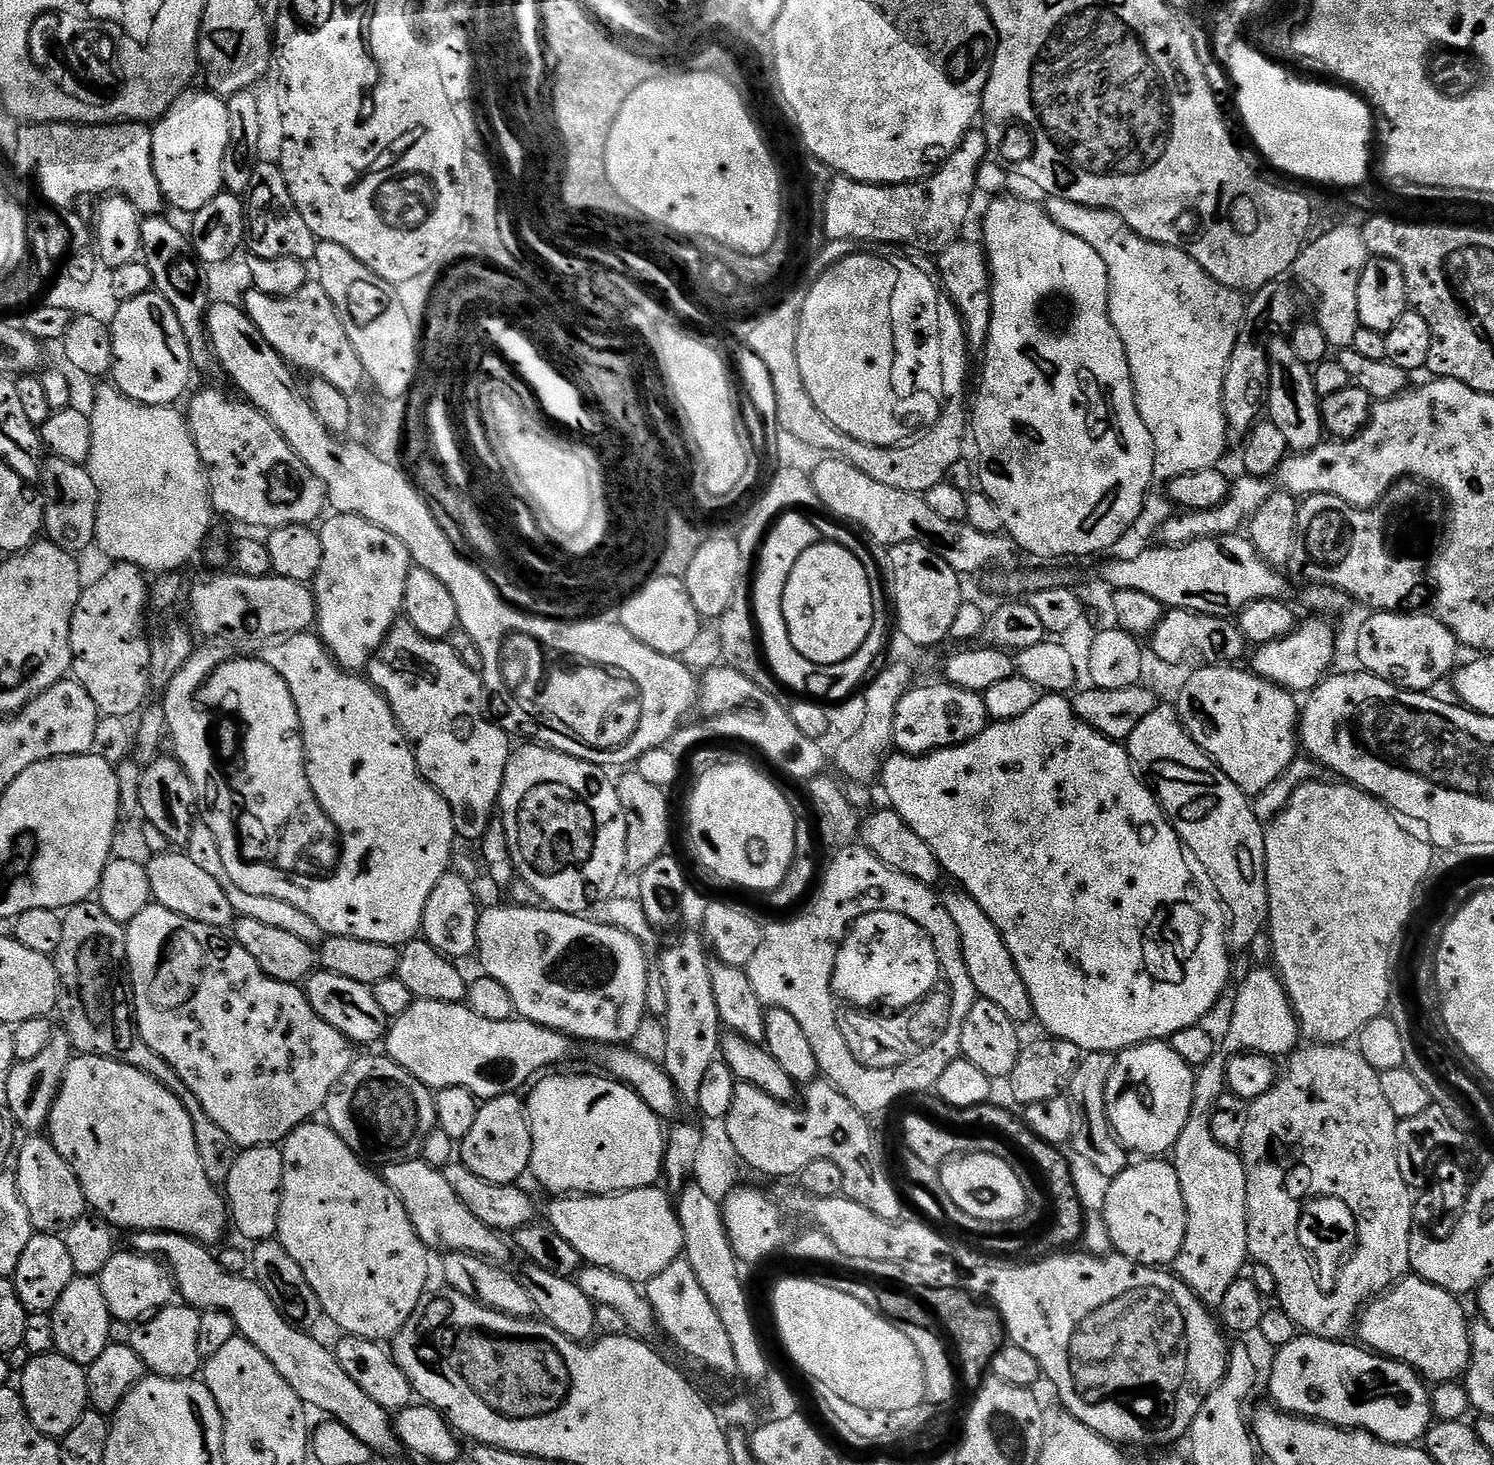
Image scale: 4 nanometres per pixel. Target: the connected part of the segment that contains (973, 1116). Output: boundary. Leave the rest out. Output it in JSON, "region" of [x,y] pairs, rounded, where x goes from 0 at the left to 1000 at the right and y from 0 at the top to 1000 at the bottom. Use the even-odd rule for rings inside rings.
{"region":[[[662,752],[646,756],[633,756],[632,762],[635,765],[633,765],[643,771],[658,771],[659,773],[671,777],[675,782],[679,782],[685,787],[690,797],[691,795],[696,799],[696,803],[699,805],[699,810],[701,810],[701,816],[704,818],[704,836],[702,837],[701,842],[697,845],[696,849],[689,851],[687,857],[689,861],[699,860],[701,857],[706,857],[713,853],[720,853],[725,845],[727,827],[723,820],[722,814],[720,811],[716,790],[712,789],[710,787],[712,786],[707,782],[695,777],[695,774],[692,774],[692,771],[689,771],[689,769],[686,767],[681,760],[679,762],[676,757],[671,756],[671,754],[667,753]],[[719,851],[720,852],[718,852]]]}

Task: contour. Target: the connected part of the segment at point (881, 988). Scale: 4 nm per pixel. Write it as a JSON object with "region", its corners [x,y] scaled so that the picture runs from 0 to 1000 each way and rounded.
{"region":[[[584,622],[573,628],[568,633],[568,639],[562,647],[561,654],[559,657],[557,676],[558,680],[568,683],[571,685],[576,683],[577,686],[584,687],[604,687],[612,682],[616,683],[629,665],[630,665],[630,662],[626,642],[621,638],[612,629],[609,629],[609,627],[606,627],[606,625],[598,624],[598,622]]]}

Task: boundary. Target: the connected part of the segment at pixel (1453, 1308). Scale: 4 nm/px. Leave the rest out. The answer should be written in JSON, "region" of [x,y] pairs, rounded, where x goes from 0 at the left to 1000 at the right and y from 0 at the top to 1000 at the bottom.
{"region":[[[943,870],[934,874],[928,882],[924,883],[912,894],[907,911],[910,911],[912,919],[930,928],[937,928],[943,931],[947,937],[950,937],[954,943],[959,945],[969,942],[977,943],[983,934],[984,930],[984,911],[983,910],[983,899],[980,899],[978,888],[972,883],[954,875],[951,871]]]}

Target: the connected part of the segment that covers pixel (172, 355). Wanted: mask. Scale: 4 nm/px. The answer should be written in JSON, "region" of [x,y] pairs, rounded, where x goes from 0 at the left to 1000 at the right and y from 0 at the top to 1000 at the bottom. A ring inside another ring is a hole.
{"region":[[[102,198],[82,205],[74,223],[76,236],[74,257],[78,259],[77,264],[94,276],[117,276],[118,272],[125,266],[130,252],[127,236],[124,236],[124,228],[122,228],[116,209]]]}

